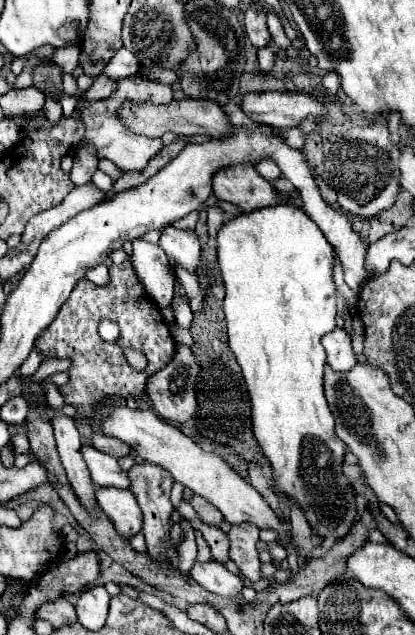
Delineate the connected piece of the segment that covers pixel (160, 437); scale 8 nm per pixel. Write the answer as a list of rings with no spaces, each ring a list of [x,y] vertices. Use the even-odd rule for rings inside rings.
[[[112,406],[112,416],[102,420],[102,432],[126,442],[146,462],[152,462],[152,464],[166,468],[176,482],[184,484],[194,494],[198,494],[198,496],[206,498],[210,504],[214,504],[222,512],[226,522],[230,522],[230,524],[254,522],[260,528],[274,528],[278,532],[278,542],[282,542],[282,538],[290,532],[290,526],[276,518],[272,508],[250,486],[250,482],[242,480],[242,476],[232,466],[228,466],[218,454],[200,448],[180,428],[168,424],[166,420],[160,420],[156,416],[156,412],[152,412],[152,408],[130,410],[128,406]]]

